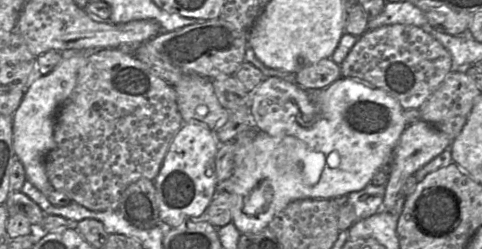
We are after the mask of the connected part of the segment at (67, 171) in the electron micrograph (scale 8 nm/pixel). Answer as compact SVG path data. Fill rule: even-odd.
M112 48L80 52L87 53L86 64L79 69L77 83L73 92L57 112L54 125L53 147L45 157L45 169L54 189L64 192L72 201L93 211L118 210L121 194L127 186L141 178L150 180L156 178L169 146L177 132L184 125L184 121L178 110L177 94L174 88L155 75L144 63L137 60L128 49Z

